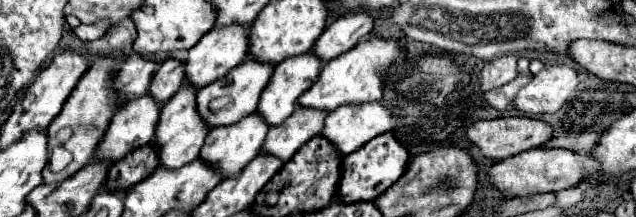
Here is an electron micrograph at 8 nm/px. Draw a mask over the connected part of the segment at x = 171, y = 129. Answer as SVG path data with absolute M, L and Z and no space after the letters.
M182 85L182 89L170 101L164 103L164 107L160 109L160 119L156 123L152 145L156 145L160 165L166 169L180 169L192 163L198 157L206 135L208 135L208 127L196 113L196 93L192 93L192 89L184 89Z

